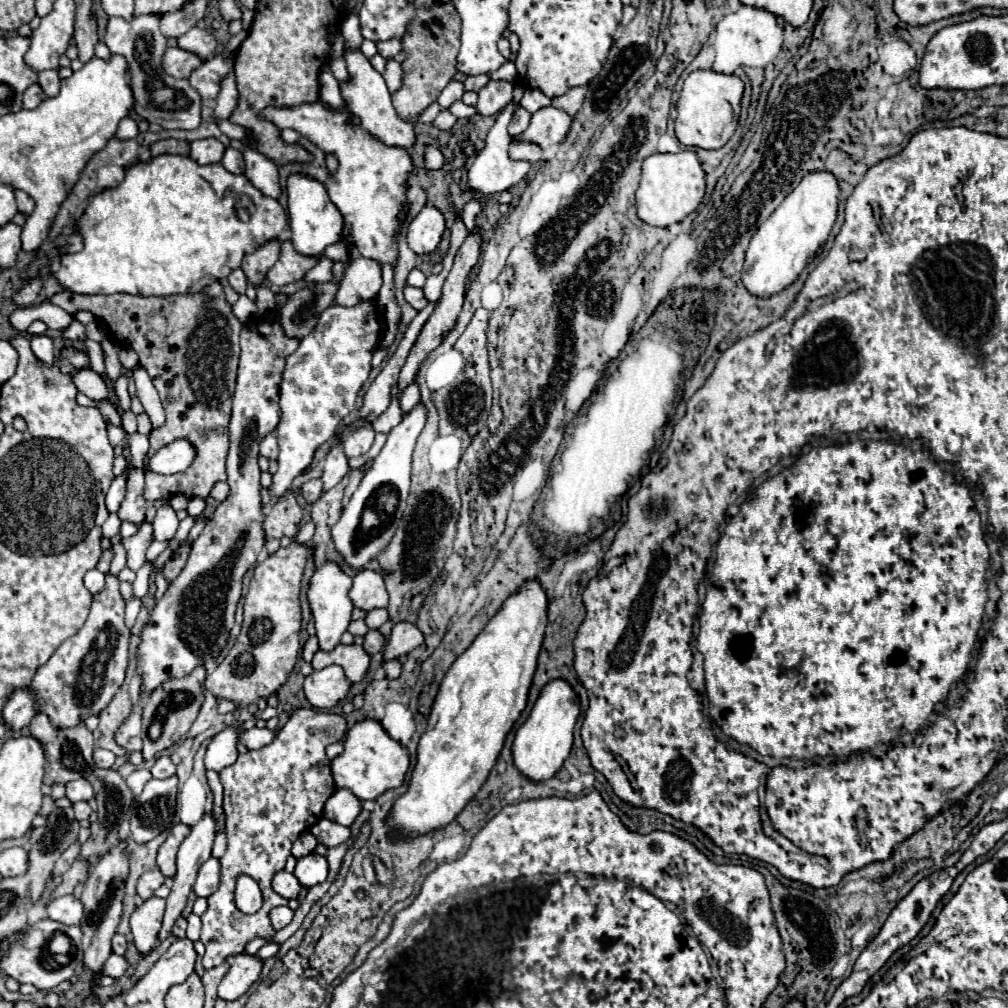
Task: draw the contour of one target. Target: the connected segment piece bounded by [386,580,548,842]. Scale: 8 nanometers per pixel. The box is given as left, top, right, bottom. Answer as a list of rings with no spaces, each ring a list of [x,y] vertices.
[[[536,580],[526,582],[514,596],[510,596],[504,602],[504,608],[500,608],[500,612],[488,622],[488,626],[480,632],[480,636],[476,636],[472,646],[462,656],[458,656],[458,660],[446,672],[432,706],[426,732],[418,742],[418,760],[410,778],[410,786],[394,802],[386,818],[386,824],[390,828],[388,836],[392,838],[392,842],[414,840],[418,836],[448,826],[486,782],[504,746],[506,734],[512,730],[514,722],[526,708],[528,688],[536,672],[536,656],[544,640],[546,610],[548,598],[540,588],[540,584],[536,584]]]

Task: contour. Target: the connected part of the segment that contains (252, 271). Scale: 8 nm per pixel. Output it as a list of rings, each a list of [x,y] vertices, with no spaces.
[[[268,242],[268,244],[260,246],[256,252],[244,256],[240,268],[254,288],[258,288],[262,284],[268,270],[278,260],[278,256],[280,256],[280,242]]]

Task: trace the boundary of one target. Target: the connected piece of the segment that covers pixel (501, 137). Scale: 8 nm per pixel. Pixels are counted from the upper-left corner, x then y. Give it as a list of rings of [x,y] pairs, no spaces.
[[[510,102],[498,116],[496,116],[496,124],[494,128],[488,132],[486,138],[486,146],[478,152],[478,156],[472,160],[472,164],[468,164],[468,182],[466,182],[466,190],[476,190],[476,192],[504,192],[510,190],[512,186],[516,186],[520,180],[526,178],[526,174],[530,172],[532,164],[530,162],[512,162],[508,158],[508,146],[512,142],[510,134],[508,134],[508,124],[512,118],[512,112],[516,110],[516,106]]]

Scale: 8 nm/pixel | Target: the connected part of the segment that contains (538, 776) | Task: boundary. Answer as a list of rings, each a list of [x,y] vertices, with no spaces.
[[[562,678],[550,680],[542,688],[528,720],[516,732],[512,744],[512,756],[516,768],[534,782],[550,780],[560,770],[560,766],[564,764],[564,760],[572,750],[572,732],[578,716],[580,716],[580,698],[574,692],[574,688]]]

